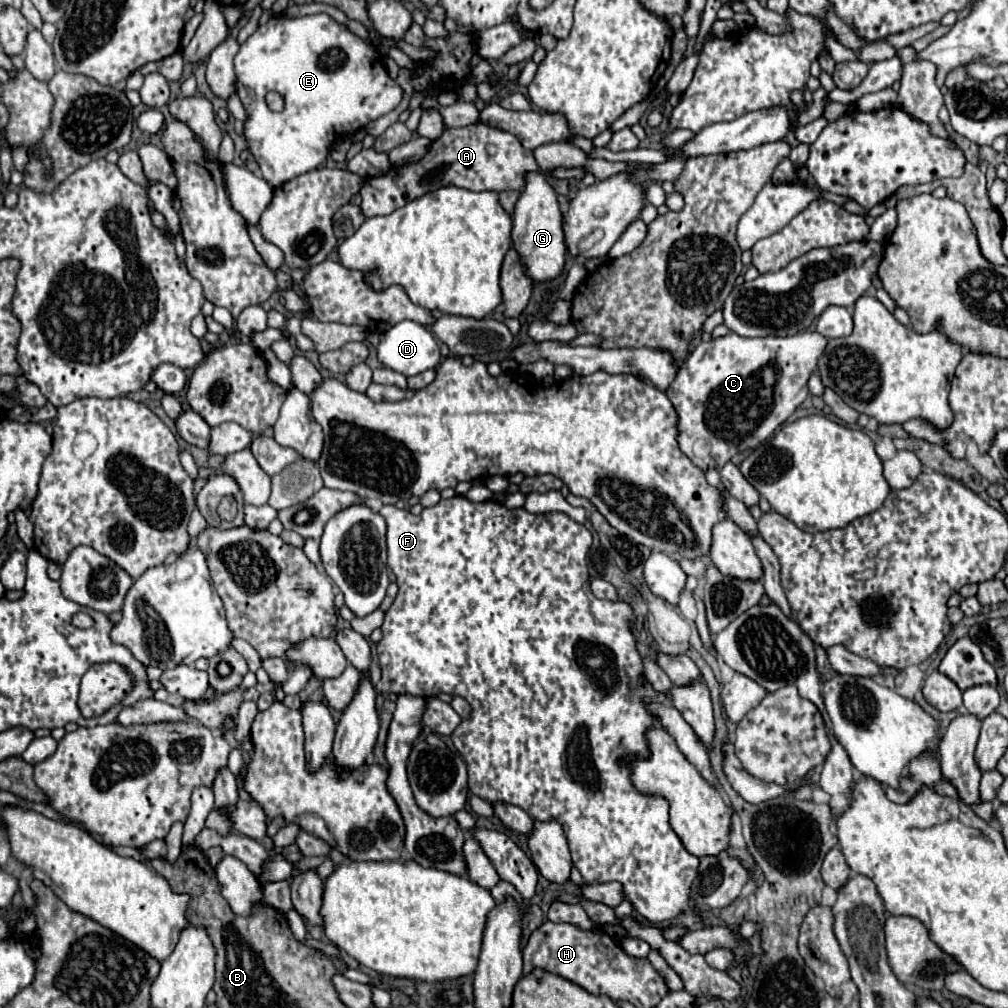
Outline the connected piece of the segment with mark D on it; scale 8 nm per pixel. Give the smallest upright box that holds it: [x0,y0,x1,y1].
[377,321,441,377]

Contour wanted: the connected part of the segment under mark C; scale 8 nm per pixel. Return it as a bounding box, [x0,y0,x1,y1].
[665,331,827,471]

